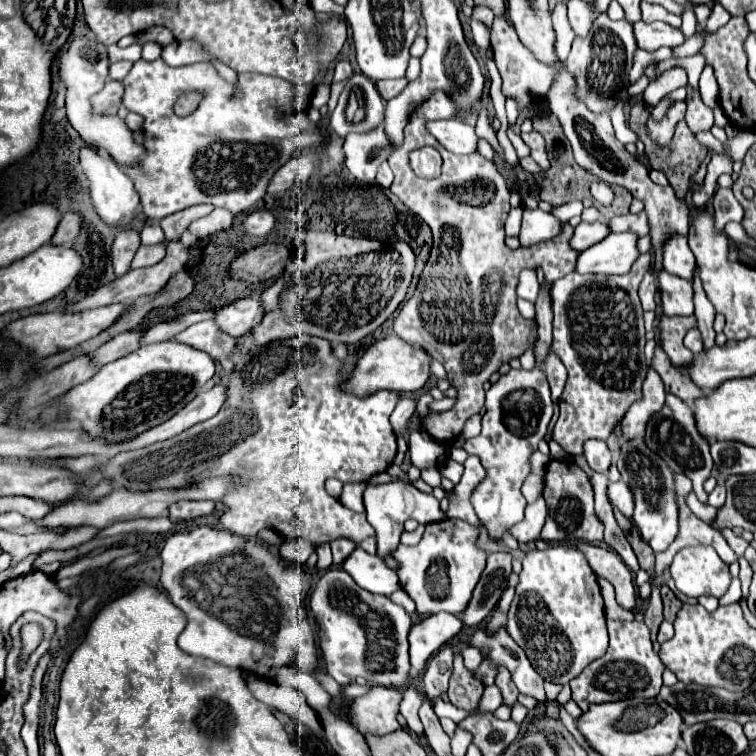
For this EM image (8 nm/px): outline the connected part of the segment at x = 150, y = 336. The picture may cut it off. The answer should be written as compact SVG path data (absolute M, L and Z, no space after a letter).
M197 311L197 313L185 313L185 315L179 315L171 321L163 321L163 323L157 323L153 327L149 327L143 335L143 343L141 345L149 345L149 343L157 343L157 341L169 341L173 339L175 335L179 335L181 331L185 331L187 327L199 323L199 321L205 321L205 319L215 319L215 313L217 311Z

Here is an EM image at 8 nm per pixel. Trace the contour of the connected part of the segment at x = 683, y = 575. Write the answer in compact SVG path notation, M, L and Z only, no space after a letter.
M711 547L681 549L671 563L671 577L687 597L721 597L731 583L729 565L725 565Z

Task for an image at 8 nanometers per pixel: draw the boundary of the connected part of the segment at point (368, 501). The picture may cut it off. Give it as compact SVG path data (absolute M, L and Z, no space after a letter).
M391 481L385 485L369 485L363 493L365 499L365 511L367 511L367 521L375 527L377 531L377 555L379 557L387 557L391 555L397 545L399 545L399 537L403 533L403 523L407 519L415 519L421 525L429 523L437 523L441 519L445 519L445 513L439 507L439 499L435 499L429 493L419 491L417 487L413 487L411 483L403 483L403 481Z

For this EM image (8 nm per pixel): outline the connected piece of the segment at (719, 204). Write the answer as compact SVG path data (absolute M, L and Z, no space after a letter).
M717 189L713 195L713 209L717 231L723 231L727 221L743 221L743 207L737 203L731 189Z

